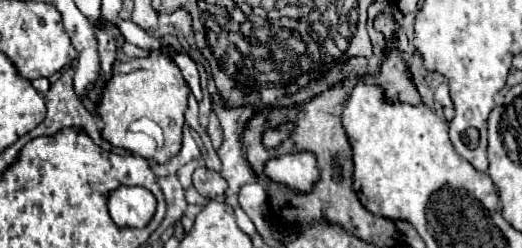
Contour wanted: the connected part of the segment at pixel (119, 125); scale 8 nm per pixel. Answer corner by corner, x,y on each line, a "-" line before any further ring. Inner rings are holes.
167,47
167,51
153,53
149,57
135,57
127,61
115,61
113,75
105,83
101,91
101,99
97,105
97,115
103,121
101,137
115,147
123,147
135,155
145,159
153,159
157,163
167,163
181,149
181,129
185,125
185,109
191,89
181,75
181,69
173,61
177,51
-
141,117
155,121
165,135
163,147
157,147
155,141
135,141
135,133
129,131
129,125

